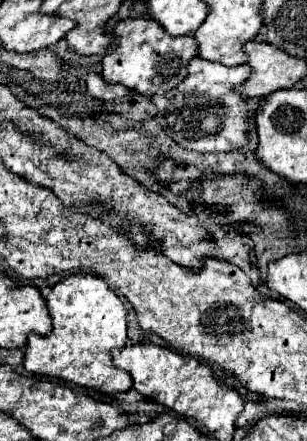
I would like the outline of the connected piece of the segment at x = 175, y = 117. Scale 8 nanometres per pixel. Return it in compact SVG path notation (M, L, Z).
M193 57L187 65L187 77L165 95L153 95L151 101L157 105L157 121L163 131L177 141L183 149L197 153L211 151L235 151L247 143L247 109L243 97L233 91L233 85L243 83L251 69L249 65L225 67L221 63L203 61Z

